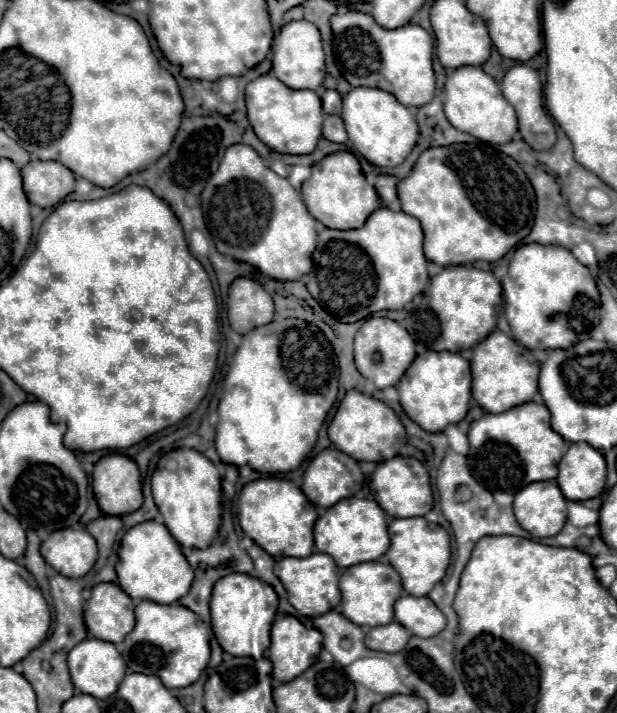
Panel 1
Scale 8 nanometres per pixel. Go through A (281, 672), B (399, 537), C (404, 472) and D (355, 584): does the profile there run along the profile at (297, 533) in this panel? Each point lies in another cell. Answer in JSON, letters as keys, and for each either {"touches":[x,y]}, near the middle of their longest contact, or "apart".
{"A":"apart","B":"apart","C":"apart","D":"apart"}

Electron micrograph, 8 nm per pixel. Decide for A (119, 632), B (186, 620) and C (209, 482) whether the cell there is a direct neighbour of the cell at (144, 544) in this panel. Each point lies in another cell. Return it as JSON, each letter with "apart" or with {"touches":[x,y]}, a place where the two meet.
{"A":{"touches":[125,591]},"B":{"touches":[157,602]},"C":{"touches":[171,533]}}

